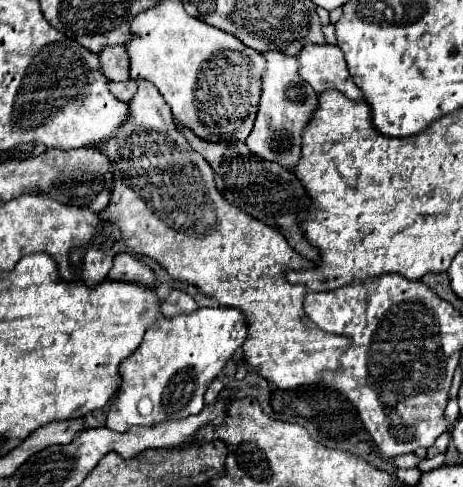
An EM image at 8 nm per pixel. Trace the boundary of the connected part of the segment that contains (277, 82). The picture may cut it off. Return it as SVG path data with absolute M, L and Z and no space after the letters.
M279 51L263 53L263 55L267 59L267 69L263 73L261 103L259 103L255 127L245 143L261 159L275 161L281 167L291 169L301 159L301 137L315 113L319 97L313 91L313 87L309 87L309 85L305 85L305 81L301 81L301 75L297 73L295 57L285 57Z

